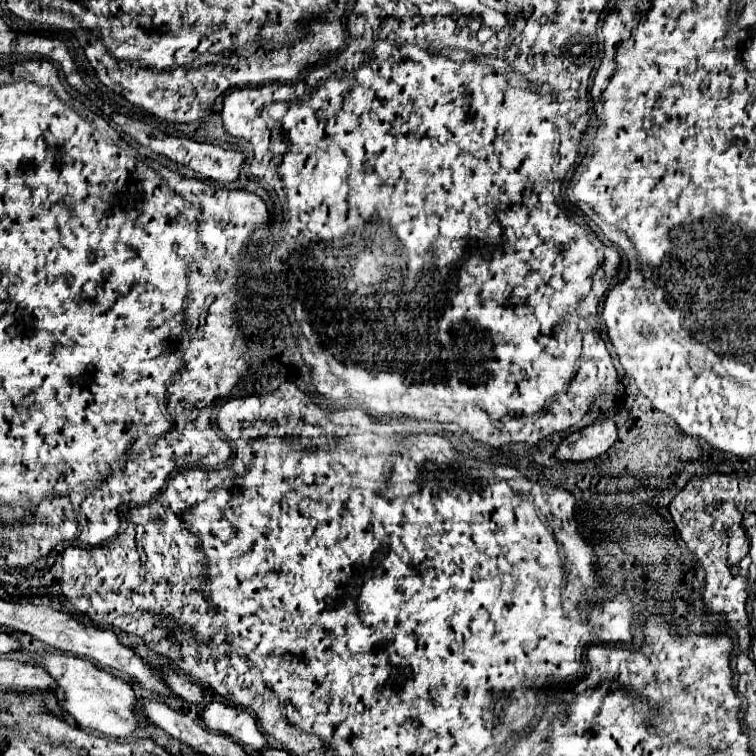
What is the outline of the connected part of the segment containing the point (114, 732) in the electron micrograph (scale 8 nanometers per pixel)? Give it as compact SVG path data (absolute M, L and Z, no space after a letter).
M47 654L43 656L41 666L57 680L57 692L65 694L67 698L65 710L77 720L81 728L93 728L109 738L127 738L139 728L139 720L135 718L135 692L121 678L115 678L107 670L73 656Z

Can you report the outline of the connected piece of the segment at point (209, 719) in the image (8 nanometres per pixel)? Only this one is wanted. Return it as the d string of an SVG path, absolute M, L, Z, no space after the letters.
M211 702L201 712L203 722L209 730L221 732L241 746L261 750L267 746L265 736L257 728L257 720L239 706L227 706L223 702Z

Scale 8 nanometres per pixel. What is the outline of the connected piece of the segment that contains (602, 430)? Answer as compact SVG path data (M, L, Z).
M609 422L593 424L565 438L563 444L555 452L555 458L561 462L563 460L569 460L569 462L591 460L605 454L613 446L615 440L617 440L615 424L609 424Z

